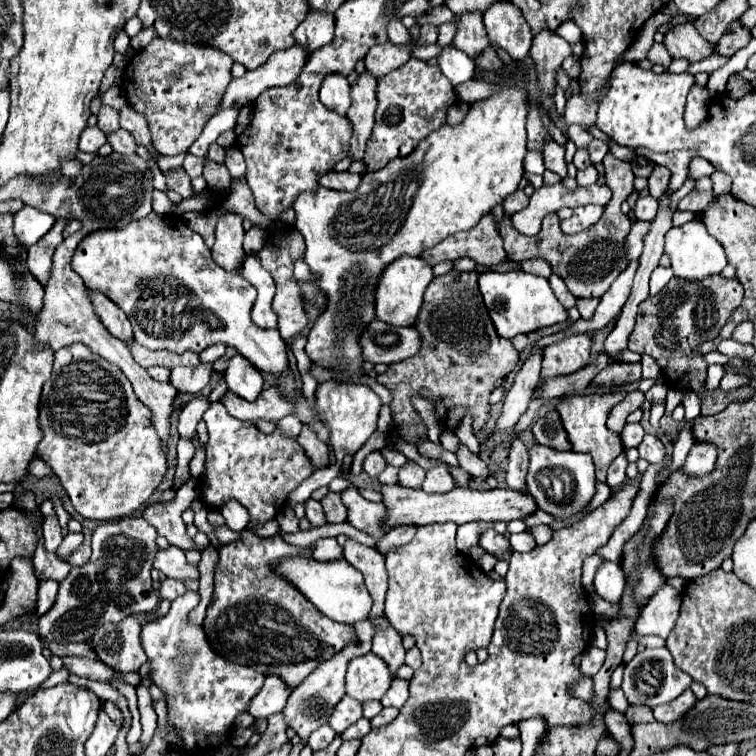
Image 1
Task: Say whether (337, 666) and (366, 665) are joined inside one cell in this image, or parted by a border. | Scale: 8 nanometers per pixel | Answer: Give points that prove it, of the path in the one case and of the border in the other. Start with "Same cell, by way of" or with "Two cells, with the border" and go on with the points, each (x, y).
Two cells, with the border (346, 695), (346, 673), (348, 665), (351, 663), (351, 660), (354, 660), (359, 656), (367, 655), (369, 652), (372, 651)

